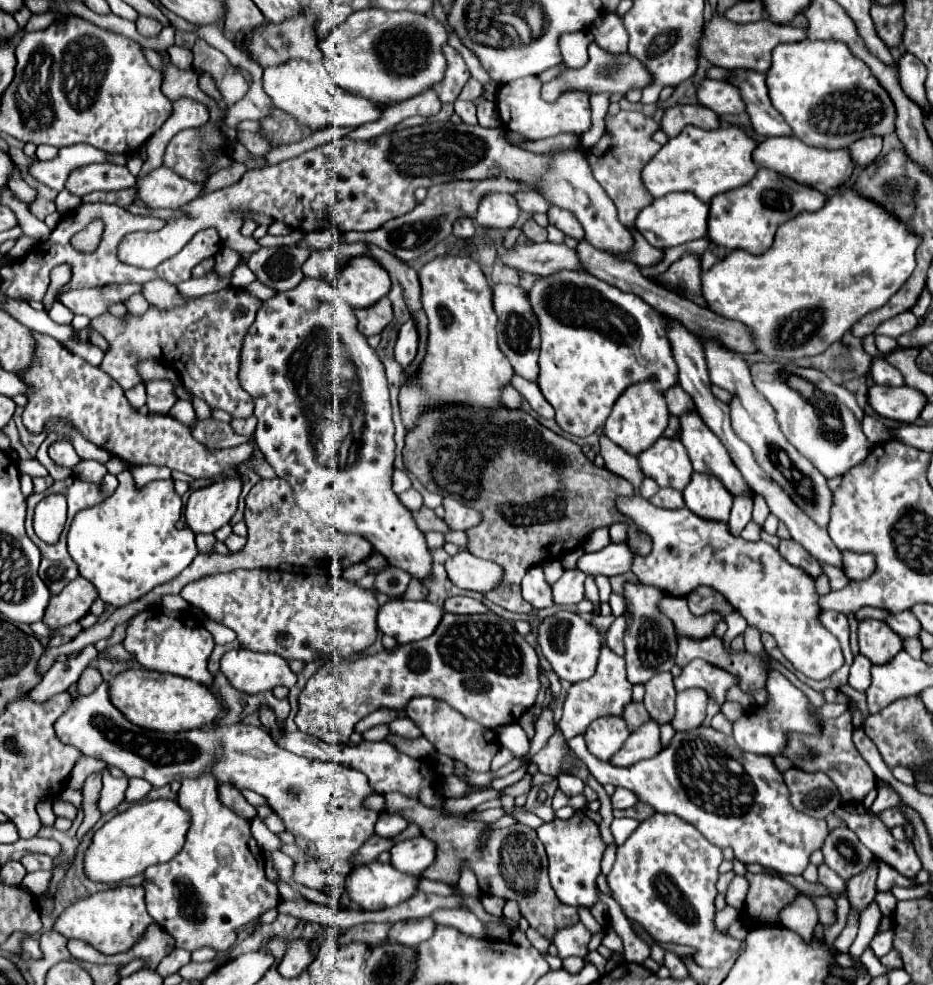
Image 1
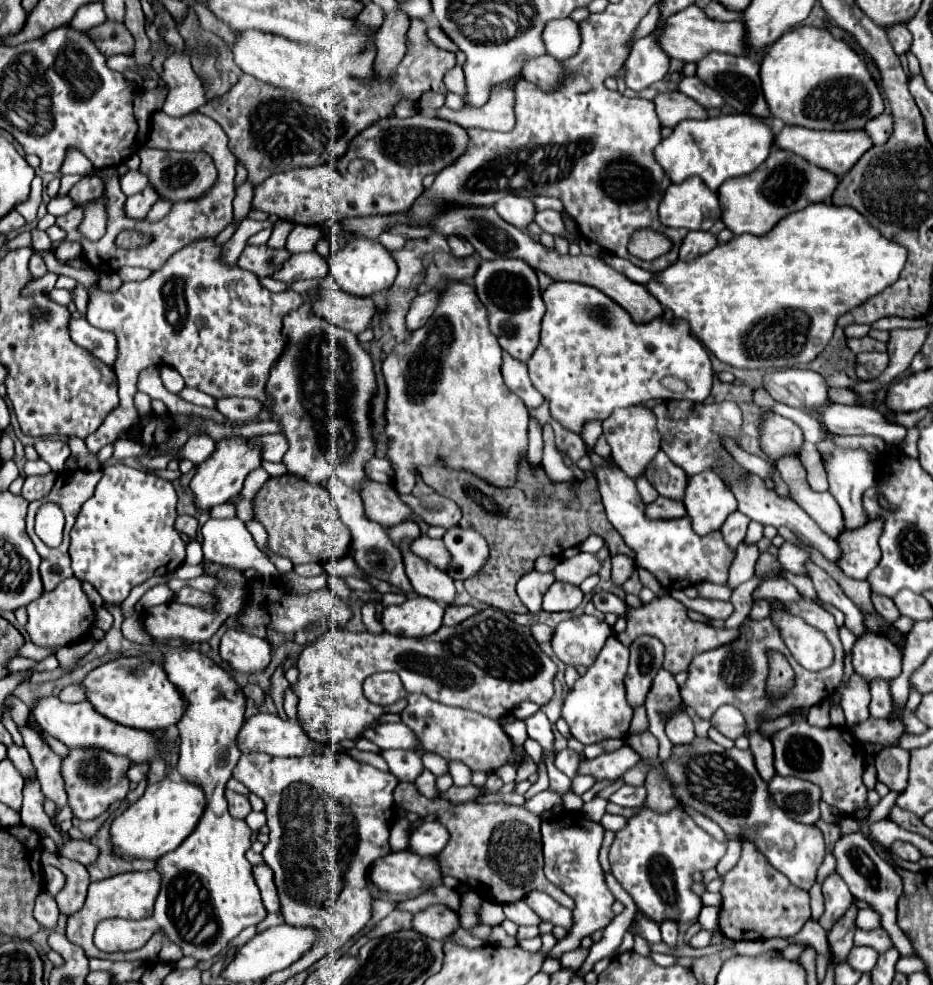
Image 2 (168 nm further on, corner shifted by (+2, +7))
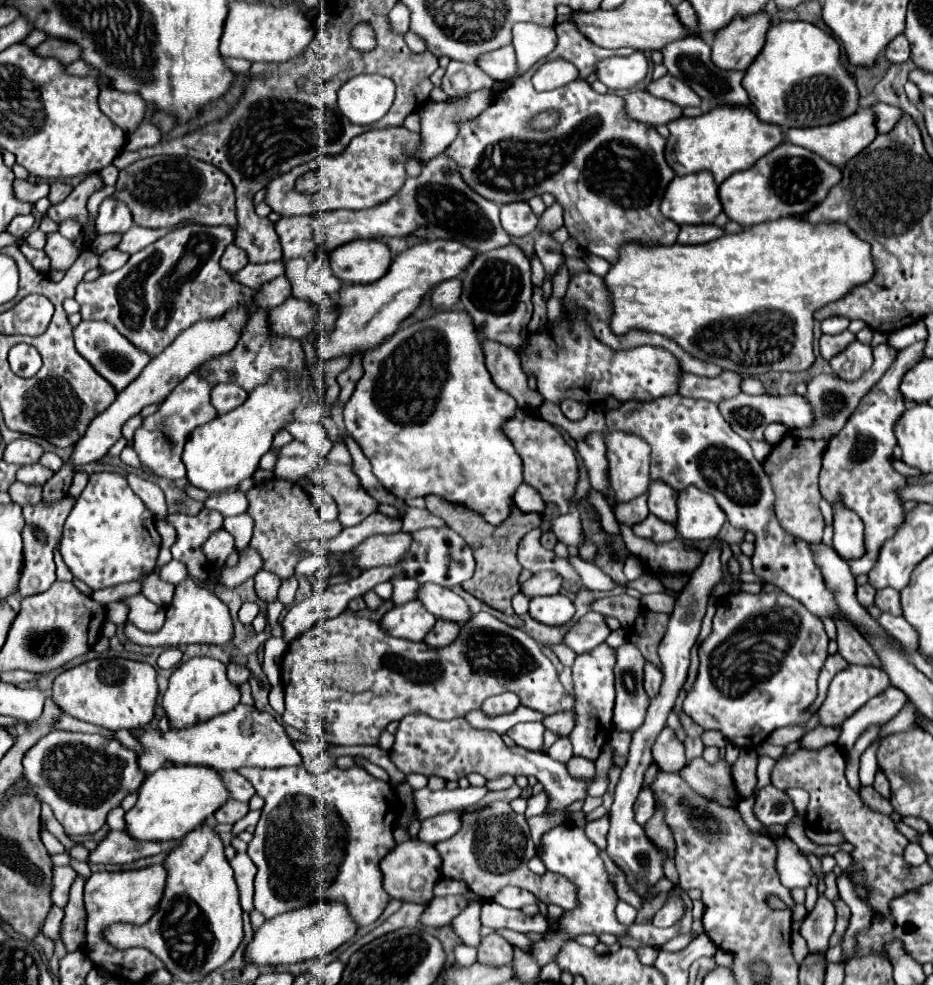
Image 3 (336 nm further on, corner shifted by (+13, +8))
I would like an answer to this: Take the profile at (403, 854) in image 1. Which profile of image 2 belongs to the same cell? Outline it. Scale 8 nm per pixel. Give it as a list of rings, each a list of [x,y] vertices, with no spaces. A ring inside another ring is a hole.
[[[425,820],[411,832],[407,850],[417,856],[437,856],[445,848],[447,840],[449,840],[447,828],[443,828],[435,820]]]

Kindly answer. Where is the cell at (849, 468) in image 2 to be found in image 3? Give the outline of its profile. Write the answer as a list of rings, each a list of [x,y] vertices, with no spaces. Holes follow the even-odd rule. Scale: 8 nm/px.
[[[844,507],[834,511],[834,551],[844,561],[860,559],[866,553],[864,525],[854,511],[844,511]]]

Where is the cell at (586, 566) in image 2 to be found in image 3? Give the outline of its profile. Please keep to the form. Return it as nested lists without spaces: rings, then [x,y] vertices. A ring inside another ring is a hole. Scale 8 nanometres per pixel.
[[[540,571],[540,573],[532,575],[528,581],[524,581],[520,591],[528,599],[534,599],[534,597],[540,597],[540,595],[556,595],[560,591],[560,585],[562,585],[562,579],[560,579],[558,573]]]

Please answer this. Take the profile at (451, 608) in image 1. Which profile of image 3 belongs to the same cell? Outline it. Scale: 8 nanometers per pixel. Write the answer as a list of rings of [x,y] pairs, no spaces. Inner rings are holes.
[[[442,619],[436,621],[436,627],[432,629],[432,633],[426,635],[424,643],[428,647],[446,647],[450,643],[454,643],[454,639],[458,637],[458,627],[452,627],[452,623],[442,623]]]

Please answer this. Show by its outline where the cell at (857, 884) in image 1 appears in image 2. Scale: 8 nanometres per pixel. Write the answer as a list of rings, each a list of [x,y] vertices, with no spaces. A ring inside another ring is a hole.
[[[853,900],[851,906],[847,908],[845,916],[841,916],[841,920],[837,920],[829,932],[829,946],[831,946],[831,954],[833,954],[835,962],[845,960],[847,952],[853,948],[857,912],[859,912],[859,906],[857,906],[857,900]]]

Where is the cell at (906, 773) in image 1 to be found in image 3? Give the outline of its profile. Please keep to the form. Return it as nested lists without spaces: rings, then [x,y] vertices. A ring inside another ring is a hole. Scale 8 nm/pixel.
[[[878,771],[876,773],[876,781],[874,781],[874,789],[882,795],[882,797],[886,797],[886,799],[890,799],[890,783],[888,783],[888,779],[884,777],[884,773],[882,771]]]

